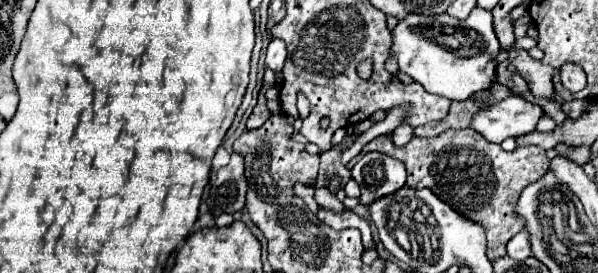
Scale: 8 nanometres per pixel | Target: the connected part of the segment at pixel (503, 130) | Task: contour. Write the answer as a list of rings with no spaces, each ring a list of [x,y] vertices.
[[[509,96],[493,106],[477,112],[469,124],[477,134],[487,142],[501,144],[509,136],[521,136],[535,130],[537,120],[543,116],[543,110],[537,104],[525,102],[523,98]]]

